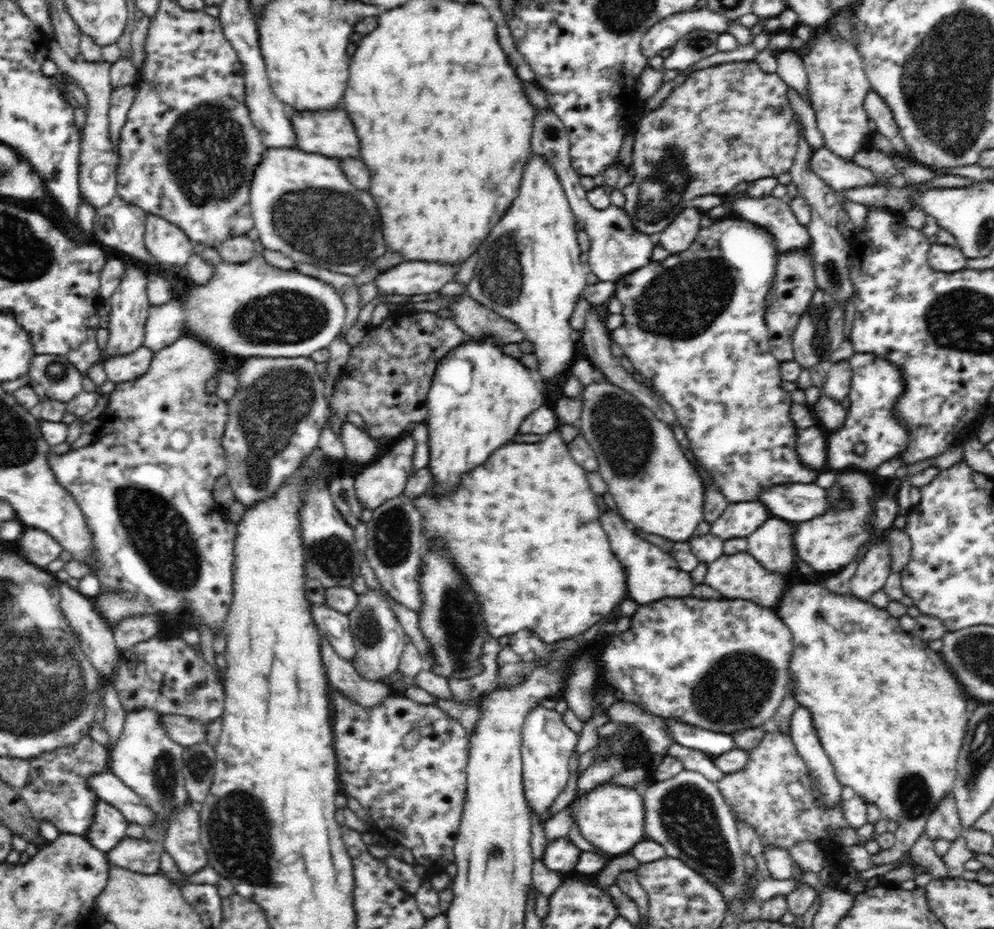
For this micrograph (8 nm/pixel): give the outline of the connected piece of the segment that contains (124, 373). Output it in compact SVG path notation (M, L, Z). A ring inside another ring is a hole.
M142 345L132 354L120 354L120 356L112 356L108 360L104 359L102 363L107 380L116 384L118 381L132 380L133 377L141 376L148 369L152 356L153 350Z

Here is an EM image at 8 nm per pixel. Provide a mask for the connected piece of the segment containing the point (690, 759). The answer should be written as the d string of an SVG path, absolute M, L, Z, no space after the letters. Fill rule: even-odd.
M678 743L671 744L667 748L667 754L678 757L682 761L683 769L700 772L708 780L717 783L717 780L724 776L724 773L716 767L712 756L708 753L680 746Z

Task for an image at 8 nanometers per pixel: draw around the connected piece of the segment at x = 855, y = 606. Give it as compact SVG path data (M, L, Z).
M798 580L788 584L776 607L796 640L791 693L799 706L811 712L816 734L840 784L851 786L866 802L876 804L883 818L897 822L895 845L877 852L871 859L875 866L896 862L925 832L928 817L955 786L956 763L969 721L966 694L936 652L918 636L906 634L898 624L899 618L869 600L852 594L832 594L822 585Z

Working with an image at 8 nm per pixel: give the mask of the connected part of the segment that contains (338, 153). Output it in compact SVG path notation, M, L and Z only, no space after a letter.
M342 108L336 112L320 112L320 116L292 114L298 148L304 152L324 154L328 158L358 158L360 142L356 138L352 120Z

